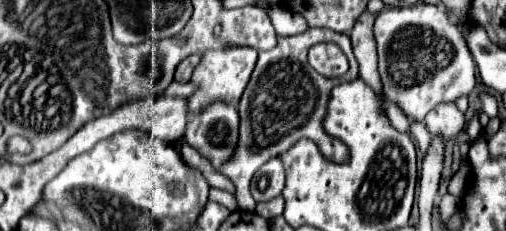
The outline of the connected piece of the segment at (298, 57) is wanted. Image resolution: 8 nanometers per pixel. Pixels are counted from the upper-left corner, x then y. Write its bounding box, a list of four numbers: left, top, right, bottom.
[216,27,359,210]

